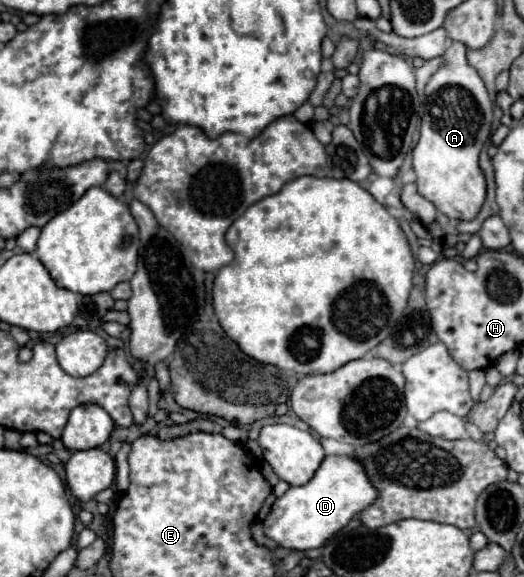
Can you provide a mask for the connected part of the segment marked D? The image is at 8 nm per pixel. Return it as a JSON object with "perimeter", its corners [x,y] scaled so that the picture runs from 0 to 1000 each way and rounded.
{"perimeter":[[[620,792],[597,830],[574,844],[552,844],[529,868],[521,872],[513,893],[502,899],[502,924],[521,934],[532,948],[555,955],[590,955],[613,948],[632,927],[651,920],[685,886],[704,879],[719,865],[719,847],[712,847],[704,827],[697,823],[693,806],[674,792]]]}

